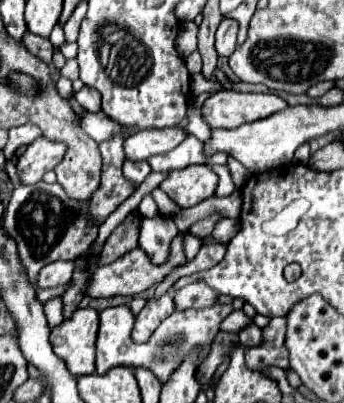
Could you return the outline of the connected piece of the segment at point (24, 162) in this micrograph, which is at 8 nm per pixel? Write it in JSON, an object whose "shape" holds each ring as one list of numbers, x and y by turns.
{"shape":[[45,136,31,142,25,154,17,160,17,172,23,184,37,184,41,176,53,170,65,156,67,146,63,142,47,140]]}

